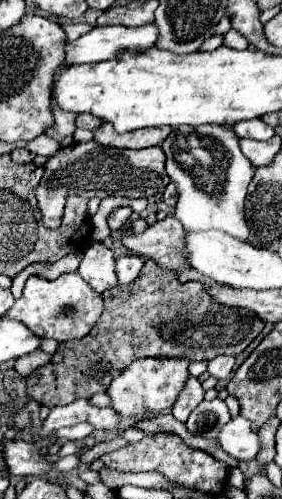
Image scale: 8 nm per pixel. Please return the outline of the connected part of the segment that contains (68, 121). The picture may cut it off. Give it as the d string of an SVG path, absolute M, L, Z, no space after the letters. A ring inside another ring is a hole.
M52 100L52 114L54 114L54 126L46 130L46 136L62 142L66 136L72 136L76 126L74 126L74 114L70 112L62 112L60 108L56 108L56 102Z

